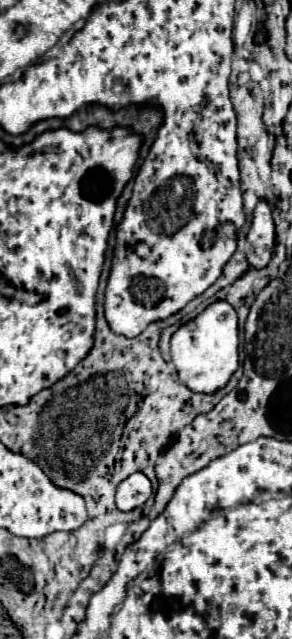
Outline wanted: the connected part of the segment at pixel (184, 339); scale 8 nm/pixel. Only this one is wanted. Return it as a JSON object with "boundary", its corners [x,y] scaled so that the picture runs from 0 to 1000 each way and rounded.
{"boundary":[[[743,469],[716,476],[675,498],[613,510],[613,516],[586,526],[586,567],[599,570],[620,598],[647,610],[723,617],[764,607],[791,585],[815,577],[815,541],[812,491],[791,476]]]}

